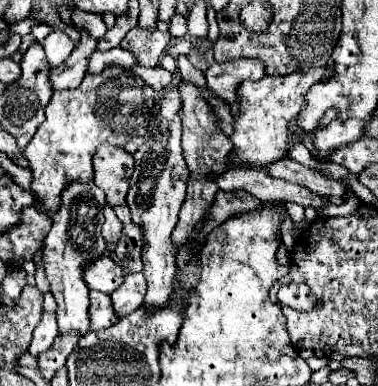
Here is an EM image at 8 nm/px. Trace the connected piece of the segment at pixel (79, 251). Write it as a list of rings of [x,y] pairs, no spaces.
[[[71,182],[67,190],[61,194],[61,208],[51,216],[51,230],[45,238],[45,250],[43,250],[43,264],[45,274],[51,284],[51,294],[57,302],[57,324],[59,332],[67,330],[79,330],[89,332],[89,292],[87,286],[83,286],[83,278],[79,278],[79,272],[83,270],[83,262],[91,262],[91,258],[99,258],[99,254],[105,252],[105,242],[101,236],[103,226],[103,210],[107,206],[103,190],[99,190],[93,182]]]

